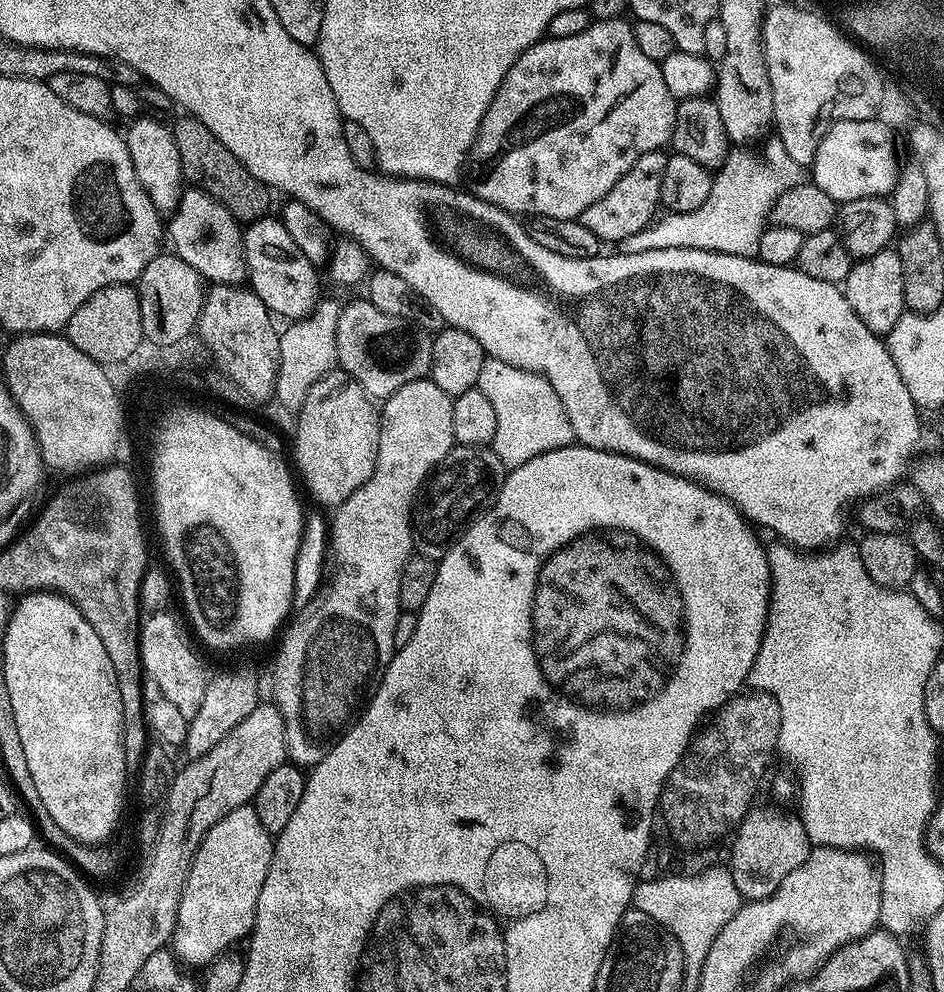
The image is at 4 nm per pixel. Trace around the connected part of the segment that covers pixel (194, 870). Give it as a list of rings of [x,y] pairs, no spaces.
[[[252,804],[230,810],[226,818],[210,826],[190,866],[170,941],[171,951],[181,965],[208,966],[251,933],[258,894],[262,894],[262,882],[266,882],[270,870],[273,847],[273,833],[262,826]]]

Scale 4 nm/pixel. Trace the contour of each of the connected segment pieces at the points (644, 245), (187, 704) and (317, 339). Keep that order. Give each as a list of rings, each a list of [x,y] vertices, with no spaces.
[[[771,138],[764,144],[764,160],[756,152],[747,152],[744,146],[736,146],[731,149],[726,162],[715,173],[710,190],[710,198],[698,206],[698,210],[689,212],[668,212],[661,215],[659,219],[648,225],[638,234],[626,238],[619,244],[621,252],[638,254],[646,250],[670,250],[671,248],[701,248],[707,252],[721,252],[731,256],[758,257],[758,242],[762,238],[766,223],[769,221],[770,210],[774,202],[786,190],[798,186],[805,179],[805,169],[790,154],[786,154],[786,146],[778,138]]]
[[[168,610],[153,611],[141,623],[140,626],[140,661],[144,664],[146,676],[154,678],[159,683],[162,696],[179,709],[179,713],[190,721],[196,717],[198,710],[202,710],[202,698],[206,698],[206,686],[208,685],[209,673],[204,673],[204,664],[200,661],[198,653],[192,649],[192,644],[188,641],[188,636],[184,633],[184,628],[171,616]]]
[[[321,299],[312,313],[302,320],[291,321],[288,329],[280,332],[280,365],[274,400],[291,414],[299,413],[306,402],[306,394],[310,394],[312,387],[337,367],[336,331],[341,307],[341,301]]]

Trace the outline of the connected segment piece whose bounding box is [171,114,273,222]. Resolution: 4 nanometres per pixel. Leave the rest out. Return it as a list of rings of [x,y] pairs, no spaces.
[[[187,114],[181,117],[177,124],[171,125],[171,130],[174,146],[178,146],[185,181],[226,206],[237,222],[265,219],[269,215],[268,207],[272,204],[273,196],[268,185],[254,178],[254,174],[250,174],[250,170],[246,170],[246,166],[242,166],[242,162],[238,162],[238,158],[234,158],[234,154],[230,154],[230,150],[226,150],[226,146],[222,146],[222,142],[218,142],[218,138],[214,138],[214,134],[210,134],[210,130],[206,130],[198,118]]]

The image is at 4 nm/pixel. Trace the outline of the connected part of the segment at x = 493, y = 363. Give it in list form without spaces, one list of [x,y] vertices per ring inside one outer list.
[[[485,358],[482,362],[482,371],[478,373],[476,387],[486,394],[486,398],[491,402],[494,414],[498,414],[498,430],[494,430],[494,438],[490,445],[492,451],[498,454],[498,458],[503,462],[505,469],[511,470],[530,462],[530,458],[546,454],[550,450],[567,448],[573,443],[574,437],[570,418],[554,390],[550,386],[548,379],[538,372],[527,372],[518,366],[510,366],[501,360]]]

